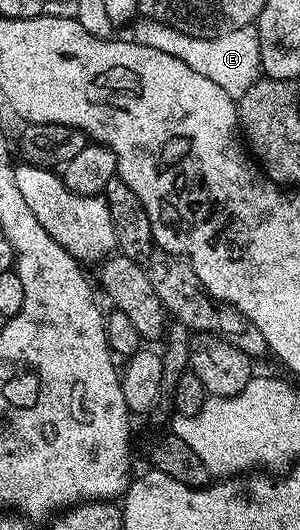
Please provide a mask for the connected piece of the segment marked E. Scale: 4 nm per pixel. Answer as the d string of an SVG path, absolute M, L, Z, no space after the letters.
M140 17L134 23L133 40L145 48L157 48L157 52L167 52L177 60L185 60L193 72L201 72L201 76L209 76L217 88L221 88L231 98L238 100L253 83L261 77L261 48L259 47L259 32L254 25L242 26L236 30L228 29L225 34L199 38L195 34L183 34L162 20Z

